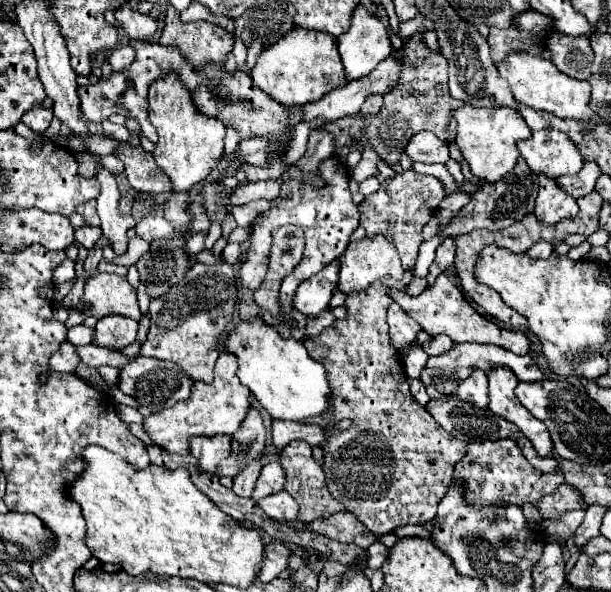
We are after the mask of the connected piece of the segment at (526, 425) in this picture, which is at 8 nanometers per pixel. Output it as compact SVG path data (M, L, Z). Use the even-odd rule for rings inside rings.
M495 366L487 376L489 376L489 410L515 424L531 440L539 456L553 458L555 446L551 442L551 436L547 434L547 428L525 406L521 406L521 402L513 394L513 388L519 382L515 374L503 366Z

